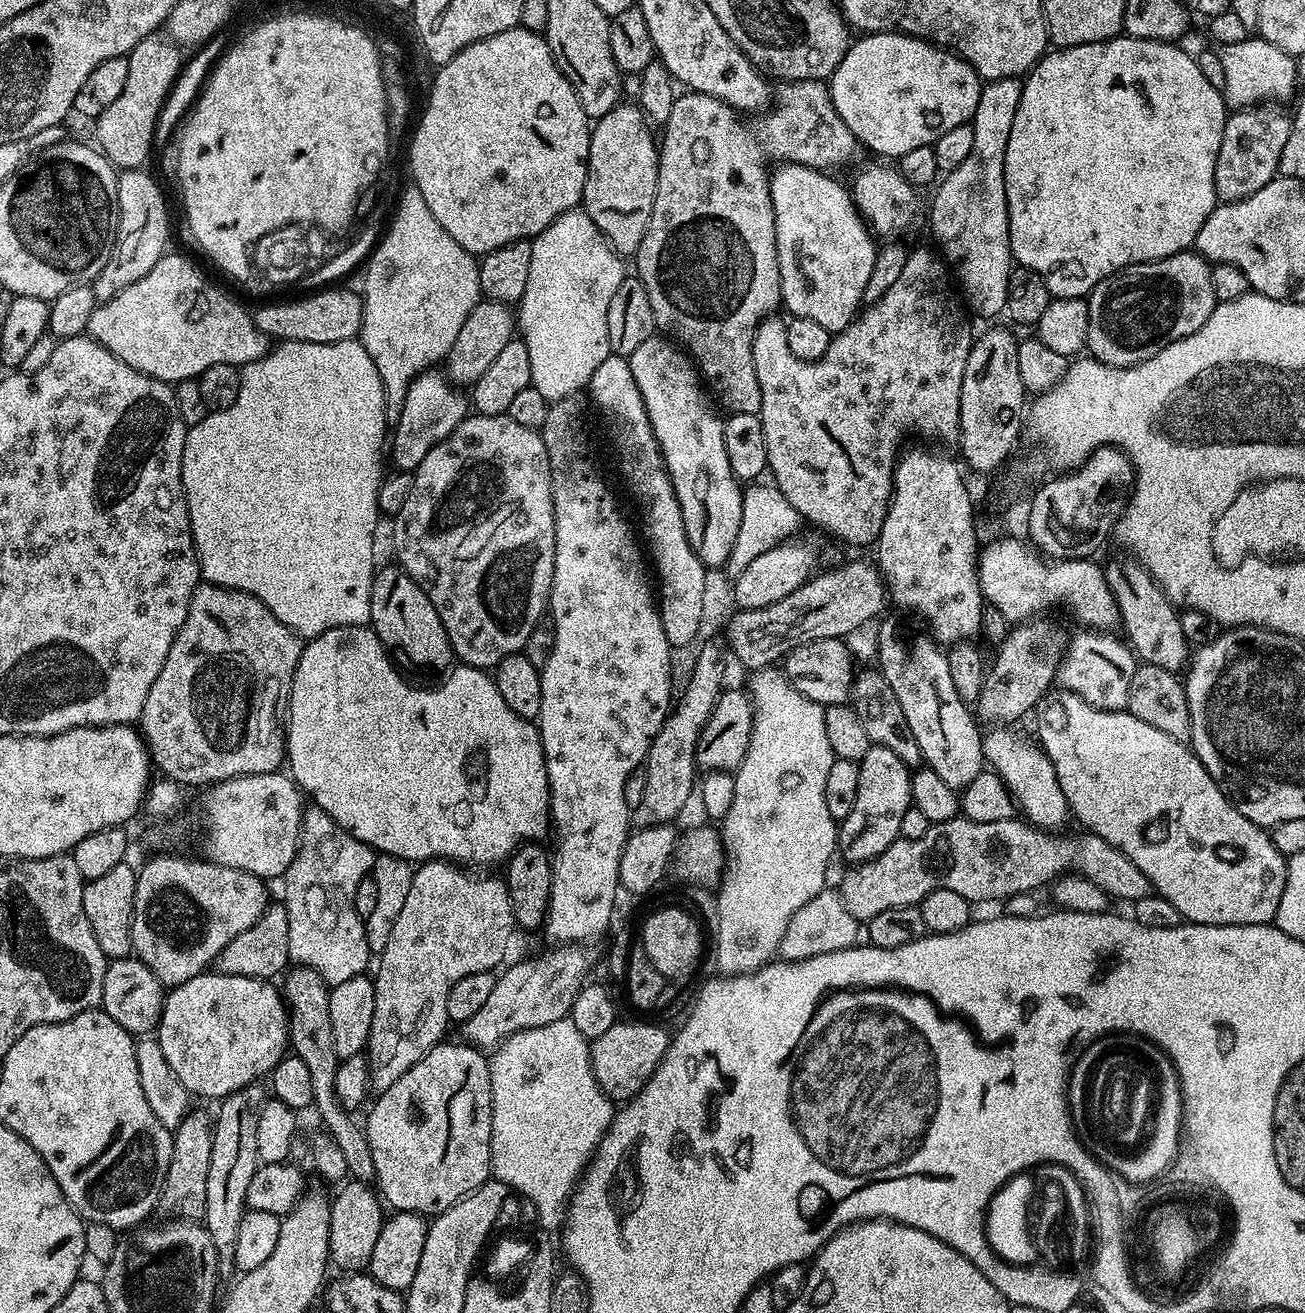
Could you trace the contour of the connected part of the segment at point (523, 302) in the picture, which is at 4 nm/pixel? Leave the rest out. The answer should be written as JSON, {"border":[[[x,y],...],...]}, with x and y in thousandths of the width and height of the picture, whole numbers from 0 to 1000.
{"border":[[[447,160],[431,161],[421,174],[407,184],[407,187],[405,211],[403,214],[402,223],[400,224],[397,231],[397,250],[400,254],[400,258],[403,260],[403,267],[406,267],[406,288],[408,289],[406,295],[412,297],[412,300],[415,300],[415,303],[418,303],[421,306],[425,306],[438,302],[441,300],[444,296],[445,297],[450,296],[451,292],[454,289],[455,282],[458,282],[458,279],[461,279],[461,276],[467,270],[467,257],[464,251],[464,238],[467,237],[467,230],[470,228],[474,218],[477,218],[477,215],[480,212],[480,207],[478,207],[479,199],[474,192],[470,190],[465,181],[458,175],[457,170]]]}

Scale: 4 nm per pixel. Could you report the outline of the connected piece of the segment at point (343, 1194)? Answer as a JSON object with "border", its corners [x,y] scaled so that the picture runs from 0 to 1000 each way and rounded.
{"border":[[[267,898],[260,903],[261,909],[254,912],[253,916],[253,946],[251,955],[255,963],[257,963],[267,970],[273,970],[281,966],[284,955],[287,955],[287,948],[290,947],[290,940],[296,928],[296,920],[289,906]]]}

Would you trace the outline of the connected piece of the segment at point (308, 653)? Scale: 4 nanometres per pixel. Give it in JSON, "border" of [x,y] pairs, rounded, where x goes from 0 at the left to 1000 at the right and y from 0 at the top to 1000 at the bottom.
{"border":[[[282,477],[254,478],[246,484],[238,485],[232,491],[230,503],[225,510],[224,525],[221,527],[219,540],[219,585],[231,604],[237,610],[239,609],[238,612],[241,615],[253,620],[258,631],[265,632],[289,650],[307,652],[313,657],[343,655],[353,660],[385,659],[399,643],[416,641],[416,637],[421,634],[421,619],[418,577],[413,554],[408,549],[394,544],[394,541],[391,541],[391,538],[385,535],[385,529],[382,529],[379,517],[372,510],[352,506],[339,516],[341,518],[335,524],[315,524],[310,521],[306,513],[307,514],[297,494]]]}

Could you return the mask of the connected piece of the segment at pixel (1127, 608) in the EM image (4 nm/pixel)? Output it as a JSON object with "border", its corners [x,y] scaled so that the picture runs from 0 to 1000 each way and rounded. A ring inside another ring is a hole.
{"border":[[[861,426],[864,427],[855,427],[848,430],[846,439],[854,452],[854,458],[857,458],[858,477],[863,481],[864,490],[876,505],[900,513],[907,511],[912,502],[912,490],[906,481],[903,465],[873,427]]]}

